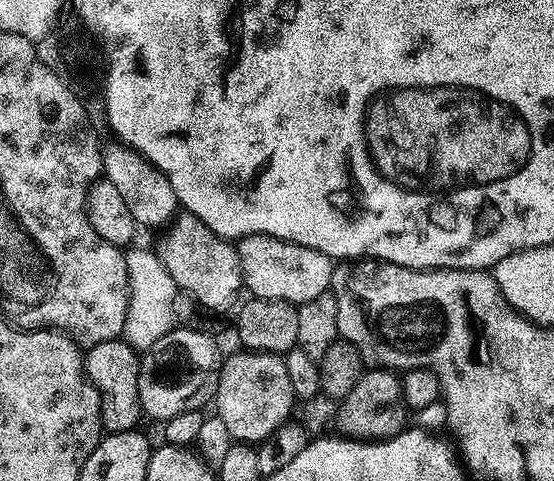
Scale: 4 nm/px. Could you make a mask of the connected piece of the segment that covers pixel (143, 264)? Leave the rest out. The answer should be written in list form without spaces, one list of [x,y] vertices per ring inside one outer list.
[[[132,246],[126,252],[126,270],[128,271],[128,309],[126,310],[126,322],[124,323],[123,339],[128,341],[131,348],[146,350],[158,342],[167,332],[172,331],[177,323],[176,312],[172,307],[176,304],[178,289],[176,283],[166,274],[166,266],[157,258],[155,251],[151,247],[136,248]]]

